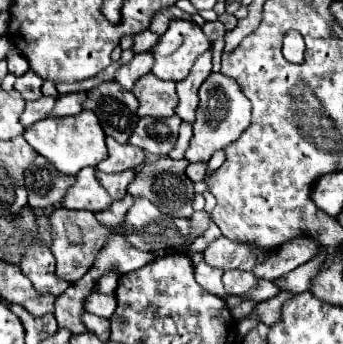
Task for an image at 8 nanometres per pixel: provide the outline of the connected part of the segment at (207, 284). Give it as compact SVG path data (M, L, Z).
M198 264L196 266L196 280L202 288L206 288L208 294L214 294L222 300L228 300L228 294L222 284L222 270L214 270L208 264Z

